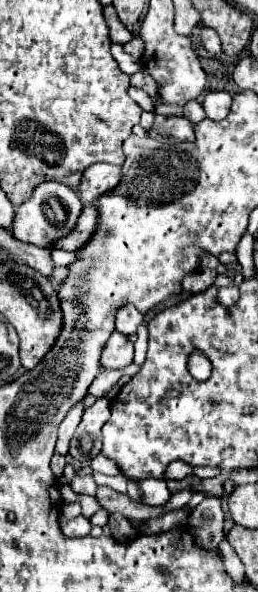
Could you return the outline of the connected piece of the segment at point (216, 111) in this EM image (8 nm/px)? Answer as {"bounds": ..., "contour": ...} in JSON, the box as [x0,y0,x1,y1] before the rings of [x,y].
{"bounds":[203,93,231,121],"contour":[[[207,93],[203,99],[203,109],[209,119],[221,121],[227,117],[231,109],[231,95],[229,93]]]}

